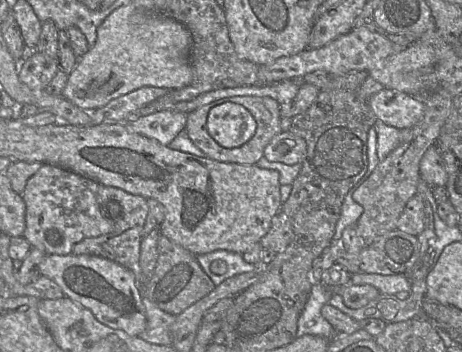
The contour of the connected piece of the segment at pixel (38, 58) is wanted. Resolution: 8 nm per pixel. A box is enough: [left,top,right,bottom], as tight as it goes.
[19,51,58,90]

